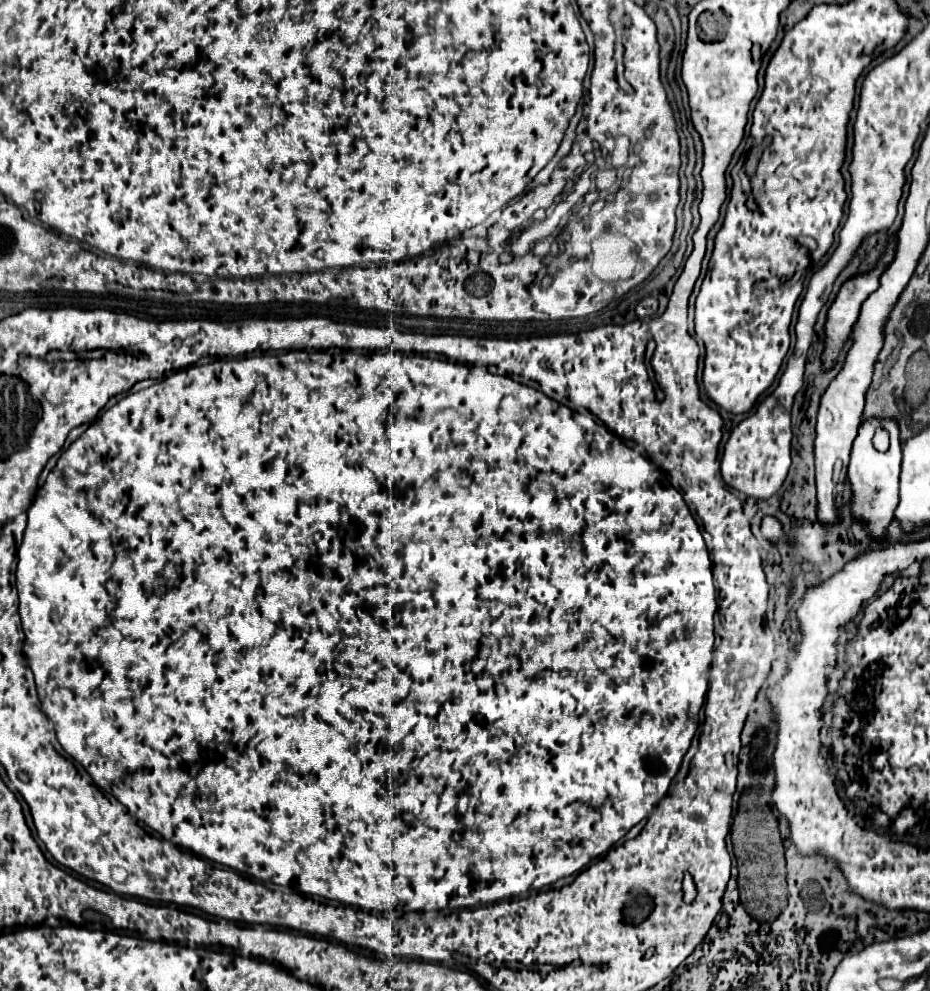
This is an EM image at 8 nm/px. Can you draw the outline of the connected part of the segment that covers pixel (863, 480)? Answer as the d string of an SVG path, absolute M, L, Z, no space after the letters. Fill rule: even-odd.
M866 418L858 428L858 436L854 440L848 464L848 480L854 490L854 518L868 522L868 530L874 538L884 538L886 526L894 518L894 510L898 506L898 474L900 474L900 430L896 418ZM878 426L884 426L890 432L890 448L886 452L878 452L872 446L872 434Z

